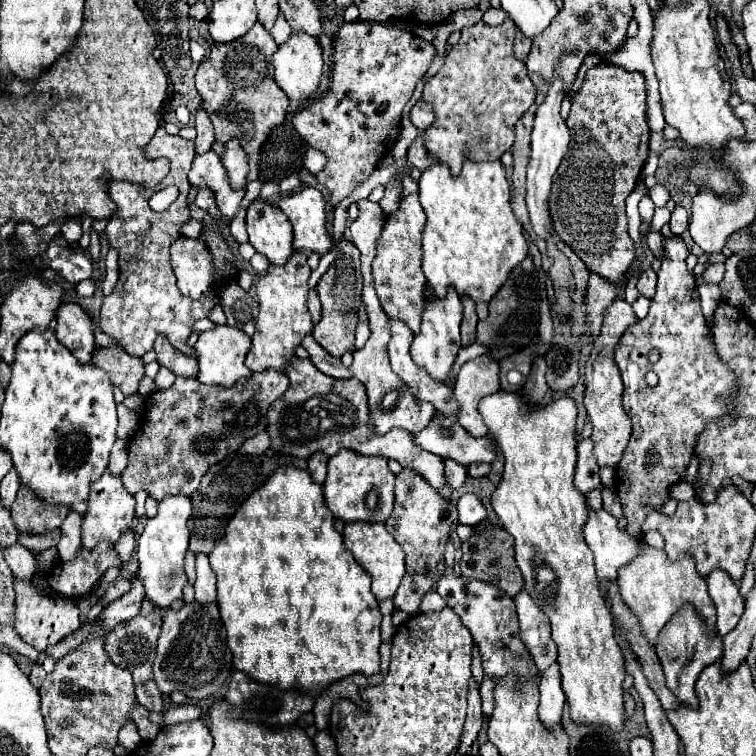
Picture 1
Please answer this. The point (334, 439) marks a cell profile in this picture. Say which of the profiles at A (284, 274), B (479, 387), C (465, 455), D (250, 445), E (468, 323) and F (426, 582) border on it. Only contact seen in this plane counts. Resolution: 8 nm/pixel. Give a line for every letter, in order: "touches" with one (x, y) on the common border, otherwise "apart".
A: touches (287, 361)
B: apart
C: touches (424, 448)
D: touches (269, 437)
E: apart
F: touches (421, 476)

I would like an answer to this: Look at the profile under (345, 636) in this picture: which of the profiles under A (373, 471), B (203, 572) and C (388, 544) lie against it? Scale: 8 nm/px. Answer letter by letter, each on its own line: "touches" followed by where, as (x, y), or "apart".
A: touches (325, 503)
B: touches (215, 574)
C: touches (361, 566)

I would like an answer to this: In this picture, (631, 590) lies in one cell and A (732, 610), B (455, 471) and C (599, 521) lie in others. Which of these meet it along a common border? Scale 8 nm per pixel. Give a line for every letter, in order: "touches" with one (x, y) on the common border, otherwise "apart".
A: touches (712, 601)
B: apart
C: touches (627, 563)

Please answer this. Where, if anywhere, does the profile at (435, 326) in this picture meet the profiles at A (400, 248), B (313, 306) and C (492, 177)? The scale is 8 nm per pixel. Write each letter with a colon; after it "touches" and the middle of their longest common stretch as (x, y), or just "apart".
A: touches (421, 316)
B: apart
C: touches (446, 291)

